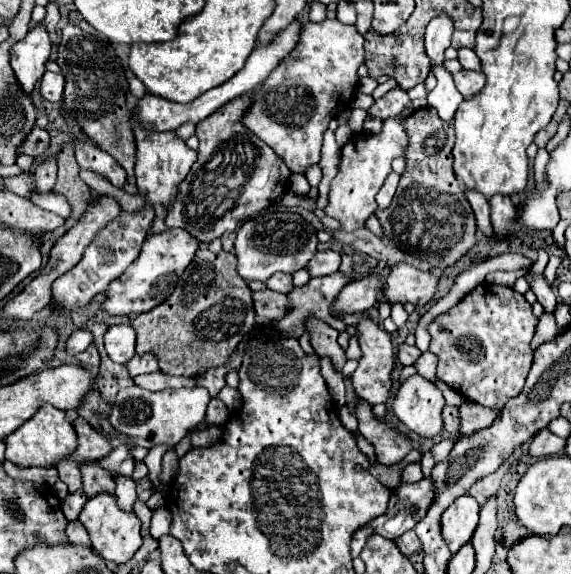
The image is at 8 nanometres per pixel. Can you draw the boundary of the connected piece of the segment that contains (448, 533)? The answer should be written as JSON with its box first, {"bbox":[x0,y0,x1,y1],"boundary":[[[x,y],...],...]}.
{"bbox":[442,494,478,554],"boundary":[[[464,494],[456,498],[442,514],[442,538],[452,554],[456,554],[466,542],[470,542],[474,528],[478,526],[478,502]]]}

